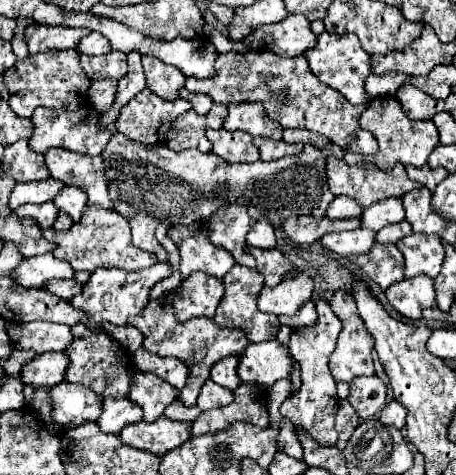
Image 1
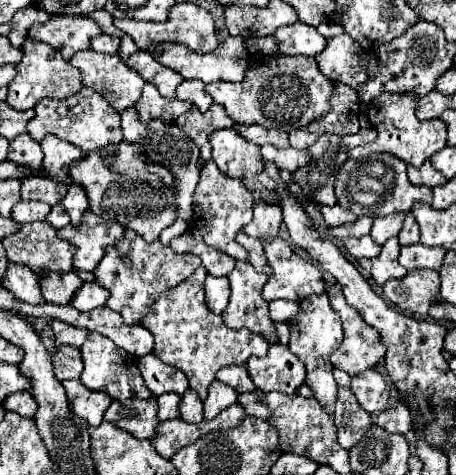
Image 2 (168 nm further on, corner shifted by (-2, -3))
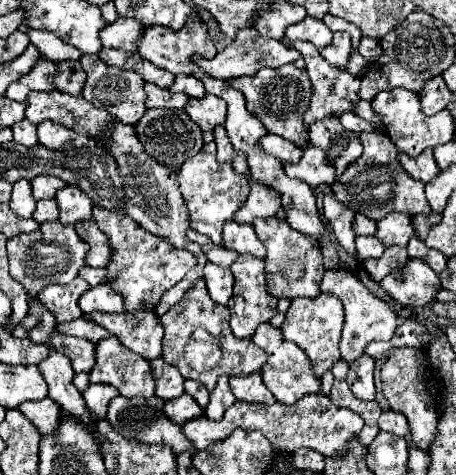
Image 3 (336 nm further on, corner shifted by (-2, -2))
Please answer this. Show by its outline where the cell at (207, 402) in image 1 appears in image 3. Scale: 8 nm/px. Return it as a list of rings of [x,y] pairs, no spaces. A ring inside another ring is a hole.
[[[222,376],[216,384],[216,388],[210,392],[210,404],[206,406],[206,418],[210,420],[220,420],[222,414],[226,412],[226,408],[230,408],[234,404],[234,394],[228,386],[228,376]]]

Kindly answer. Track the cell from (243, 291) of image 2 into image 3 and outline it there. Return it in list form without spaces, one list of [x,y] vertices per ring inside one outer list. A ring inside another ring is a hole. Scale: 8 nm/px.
[[[240,254],[234,260],[234,264],[230,266],[230,270],[232,270],[234,280],[236,280],[234,282],[234,296],[228,304],[228,308],[232,312],[230,328],[232,328],[234,336],[238,336],[238,338],[252,338],[258,324],[270,322],[270,318],[278,314],[278,310],[276,310],[278,298],[274,298],[266,292],[266,270],[264,270],[262,258],[256,258],[256,256],[250,256],[250,254]]]

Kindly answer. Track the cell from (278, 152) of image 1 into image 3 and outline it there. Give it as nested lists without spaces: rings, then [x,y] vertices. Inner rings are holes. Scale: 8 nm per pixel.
[[[316,146],[304,148],[304,158],[298,164],[284,164],[284,170],[290,178],[304,180],[312,188],[320,188],[322,184],[332,186],[336,182],[336,168]]]

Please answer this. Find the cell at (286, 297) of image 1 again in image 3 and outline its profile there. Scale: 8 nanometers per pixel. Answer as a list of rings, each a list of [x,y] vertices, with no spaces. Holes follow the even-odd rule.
[[[284,216],[256,218],[252,222],[258,238],[266,248],[266,286],[276,298],[314,298],[320,294],[320,280],[324,276],[322,250],[306,234],[296,232]]]

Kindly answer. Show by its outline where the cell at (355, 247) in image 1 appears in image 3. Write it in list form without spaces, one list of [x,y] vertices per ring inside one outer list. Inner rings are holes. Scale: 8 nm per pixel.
[[[358,236],[356,250],[358,250],[358,258],[366,260],[366,258],[380,258],[386,246],[376,236]]]

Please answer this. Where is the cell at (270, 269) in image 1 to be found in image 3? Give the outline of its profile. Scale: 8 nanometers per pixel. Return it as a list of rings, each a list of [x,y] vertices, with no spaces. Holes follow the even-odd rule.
[[[234,220],[224,222],[222,240],[228,250],[236,250],[238,254],[252,254],[252,256],[266,256],[264,244],[258,240],[252,224],[238,224]]]

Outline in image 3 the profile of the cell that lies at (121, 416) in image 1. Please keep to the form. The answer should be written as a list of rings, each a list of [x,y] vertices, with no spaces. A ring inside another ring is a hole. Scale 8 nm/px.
[[[116,396],[110,406],[108,406],[108,414],[106,420],[112,424],[112,428],[122,434],[128,440],[140,442],[140,444],[166,444],[172,448],[172,452],[178,456],[180,452],[188,452],[194,454],[196,446],[182,434],[182,426],[174,424],[168,420],[168,416],[164,414],[164,402],[158,396],[152,398],[142,398],[142,396],[134,396],[134,398],[124,398],[124,396]]]

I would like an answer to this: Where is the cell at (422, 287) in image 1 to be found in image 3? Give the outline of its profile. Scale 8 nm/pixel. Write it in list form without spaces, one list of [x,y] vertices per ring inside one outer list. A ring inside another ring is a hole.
[[[408,258],[406,268],[390,272],[380,284],[404,306],[426,306],[436,300],[440,288],[438,274],[418,258]]]

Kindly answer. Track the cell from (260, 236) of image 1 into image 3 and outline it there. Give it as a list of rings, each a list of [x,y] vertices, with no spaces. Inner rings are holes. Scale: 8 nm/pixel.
[[[250,174],[246,178],[248,178],[248,184],[250,184],[250,194],[244,200],[244,204],[240,206],[240,210],[234,214],[234,220],[252,224],[252,220],[258,218],[258,216],[266,216],[266,218],[276,216],[280,206],[282,206],[280,194],[276,190],[252,180]]]

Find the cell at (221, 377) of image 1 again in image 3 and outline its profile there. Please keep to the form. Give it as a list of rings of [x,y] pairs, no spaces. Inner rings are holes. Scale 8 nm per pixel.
[[[254,372],[254,376],[234,376],[230,378],[230,388],[238,402],[250,402],[250,404],[274,404],[274,396],[270,390],[262,384],[260,372]]]

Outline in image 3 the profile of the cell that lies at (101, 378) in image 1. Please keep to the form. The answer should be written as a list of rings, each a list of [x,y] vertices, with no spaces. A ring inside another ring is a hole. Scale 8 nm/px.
[[[116,336],[96,344],[96,366],[90,372],[90,382],[110,384],[126,398],[150,398],[156,390],[150,362],[126,350]]]

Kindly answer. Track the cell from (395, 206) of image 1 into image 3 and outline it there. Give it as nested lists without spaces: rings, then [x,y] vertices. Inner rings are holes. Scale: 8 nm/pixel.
[[[390,214],[378,222],[376,236],[384,242],[384,246],[408,246],[408,240],[416,236],[412,226],[412,216],[406,214]]]

